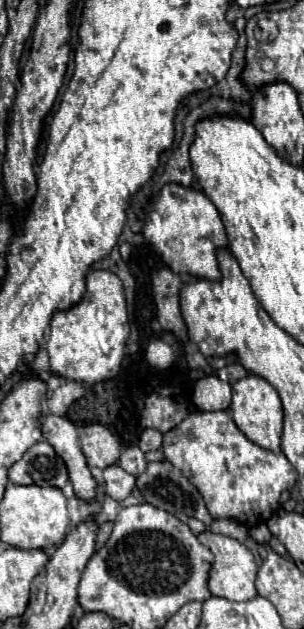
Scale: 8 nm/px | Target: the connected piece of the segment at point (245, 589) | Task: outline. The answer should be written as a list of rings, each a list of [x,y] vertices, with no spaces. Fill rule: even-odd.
[[[202,531],[198,535],[198,541],[214,553],[214,563],[210,567],[210,577],[208,577],[208,589],[210,589],[212,595],[224,597],[224,599],[230,599],[230,601],[248,601],[248,599],[256,597],[254,581],[256,581],[258,567],[254,563],[252,553],[246,549],[246,545],[238,543],[232,537],[216,535],[212,531]]]

